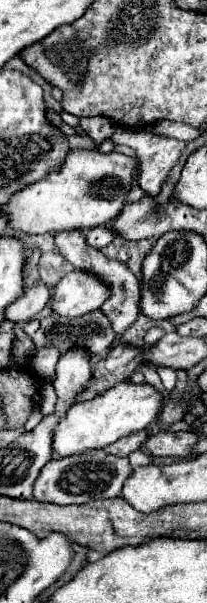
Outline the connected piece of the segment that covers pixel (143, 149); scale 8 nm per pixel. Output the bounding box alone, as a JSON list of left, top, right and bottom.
[110,128,186,194]

